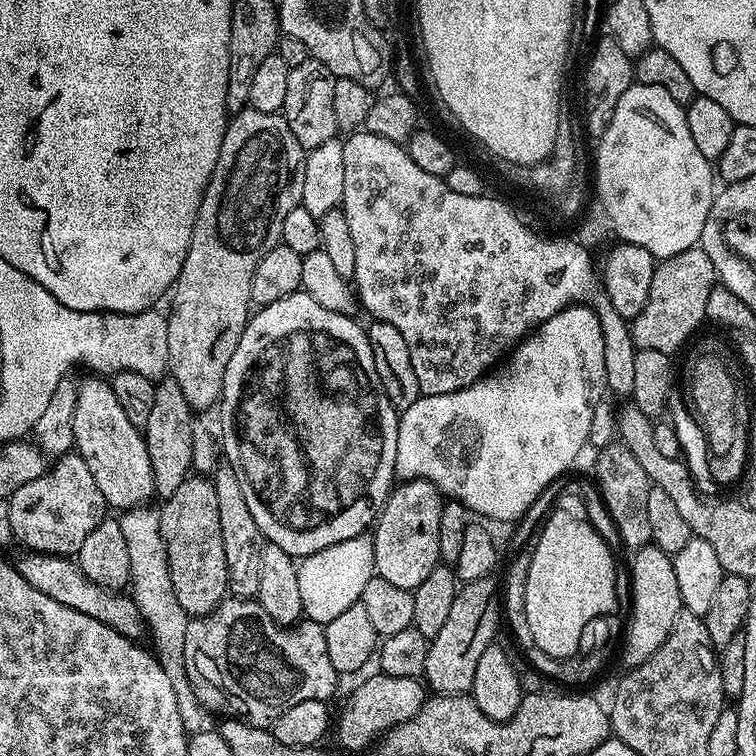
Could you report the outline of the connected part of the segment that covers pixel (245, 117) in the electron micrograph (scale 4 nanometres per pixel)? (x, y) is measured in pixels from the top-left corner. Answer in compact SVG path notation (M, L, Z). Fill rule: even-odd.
M247 106L241 109L239 113L233 115L228 121L228 129L224 135L224 141L218 154L218 162L214 166L214 174L204 191L202 202L198 206L198 218L194 222L194 234L190 238L190 246L186 258L182 262L182 270L178 274L176 283L170 292L170 301L172 300L172 312L167 313L168 318L168 372L170 378L178 382L182 389L182 394L186 397L186 402L194 410L208 408L217 403L220 398L220 392L224 389L224 379L226 378L226 366L230 362L230 354L238 346L238 342L244 333L244 327L248 325L250 315L250 305L252 304L252 295L250 294L250 282L254 278L254 270L258 270L258 262L267 254L275 244L281 243L282 218L290 214L290 210L301 207L303 198L303 176L304 161L306 149L294 138L294 130L285 122L280 112L263 112L257 108Z

